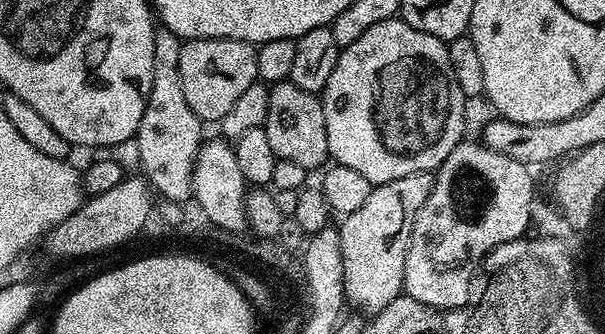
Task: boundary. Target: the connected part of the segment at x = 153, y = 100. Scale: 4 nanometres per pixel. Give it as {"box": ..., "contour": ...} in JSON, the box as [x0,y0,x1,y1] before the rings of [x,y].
{"box":[133,30,205,202],"contour":[[[166,30],[156,31],[153,46],[153,86],[145,102],[145,114],[141,114],[139,129],[133,137],[137,142],[139,155],[138,171],[152,189],[158,195],[160,192],[169,202],[184,202],[183,200],[192,199],[191,179],[195,169],[195,159],[205,139],[204,121],[200,120],[197,114],[193,114],[189,102],[185,102],[185,90],[181,90],[180,47],[180,37]]]}

